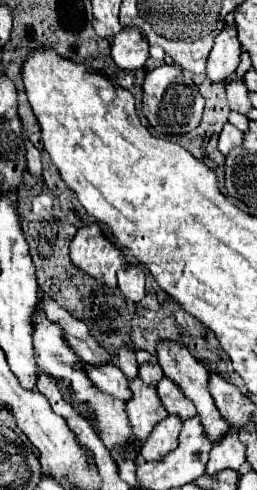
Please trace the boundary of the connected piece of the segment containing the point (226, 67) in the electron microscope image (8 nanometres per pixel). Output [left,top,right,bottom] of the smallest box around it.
[207,27,241,81]

